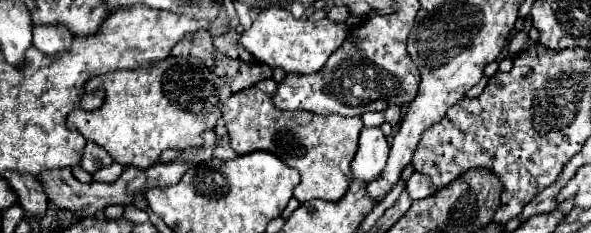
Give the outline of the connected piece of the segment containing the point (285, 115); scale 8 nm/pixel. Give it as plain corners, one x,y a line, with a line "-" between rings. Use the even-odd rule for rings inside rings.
256,86
234,92
222,106
222,120
230,136
230,146
238,154
264,150
300,172
302,180
294,188
298,202
312,198
338,200
350,184
350,162
358,150
358,134
364,128
360,116
312,114
308,110
278,110
272,96

